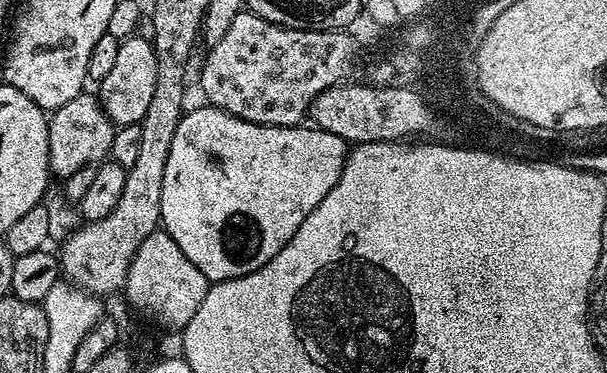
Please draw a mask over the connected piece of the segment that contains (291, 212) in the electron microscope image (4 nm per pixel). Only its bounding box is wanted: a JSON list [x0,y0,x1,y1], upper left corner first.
[161,106,347,282]

